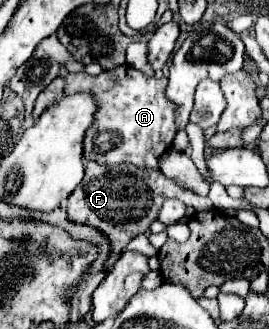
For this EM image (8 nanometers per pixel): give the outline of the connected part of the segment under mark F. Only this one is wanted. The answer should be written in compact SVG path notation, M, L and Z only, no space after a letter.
M87 162L83 182L71 192L67 200L67 212L75 222L93 224L101 232L105 232L113 244L113 256L107 264L107 268L113 266L113 262L119 258L121 248L129 244L139 234L145 234L151 226L151 222L157 218L163 202L167 198L177 196L177 200L185 202L187 206L193 206L199 210L211 210L213 204L209 198L197 196L191 190L179 188L173 180L165 178L159 170L151 168L137 168L137 166L101 166L97 162Z

